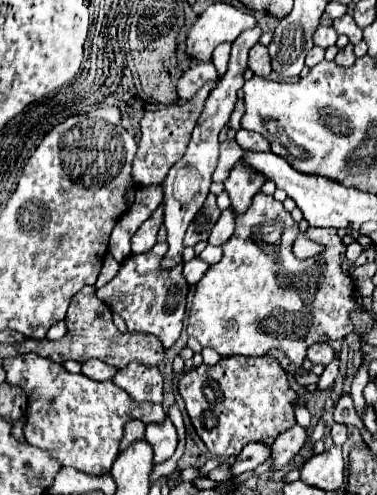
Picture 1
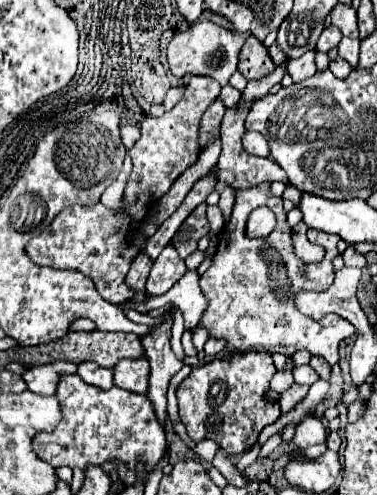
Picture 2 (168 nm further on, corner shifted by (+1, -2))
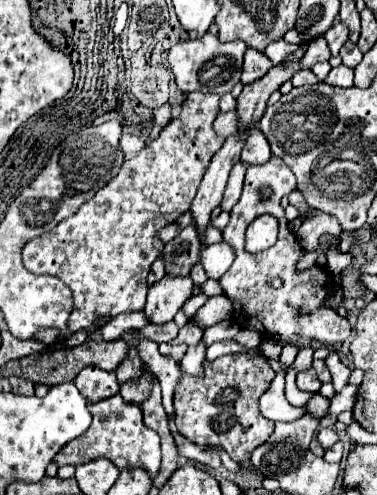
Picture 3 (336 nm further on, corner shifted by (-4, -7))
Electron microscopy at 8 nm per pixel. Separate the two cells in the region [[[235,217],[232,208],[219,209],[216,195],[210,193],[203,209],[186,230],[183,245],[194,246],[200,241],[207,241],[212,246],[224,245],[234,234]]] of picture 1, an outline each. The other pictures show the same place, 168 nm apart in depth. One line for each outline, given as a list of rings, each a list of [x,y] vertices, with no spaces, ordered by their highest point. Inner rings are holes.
[[[210,193],[203,209],[197,214],[195,220],[188,227],[183,237],[183,245],[194,246],[200,241],[207,241],[214,225],[222,215],[223,210],[218,208],[217,197],[214,193]]]
[[[232,208],[223,210],[222,215],[214,225],[212,232],[207,239],[208,244],[212,246],[221,246],[232,237],[235,229],[235,217]]]

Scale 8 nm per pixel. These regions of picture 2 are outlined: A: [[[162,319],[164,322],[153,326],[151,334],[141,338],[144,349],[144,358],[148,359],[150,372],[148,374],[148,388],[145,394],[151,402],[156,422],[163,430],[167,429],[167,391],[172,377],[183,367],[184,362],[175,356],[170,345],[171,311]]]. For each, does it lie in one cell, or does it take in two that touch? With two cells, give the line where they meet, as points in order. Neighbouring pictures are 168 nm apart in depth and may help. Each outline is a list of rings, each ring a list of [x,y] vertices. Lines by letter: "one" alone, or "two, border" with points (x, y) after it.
A: one

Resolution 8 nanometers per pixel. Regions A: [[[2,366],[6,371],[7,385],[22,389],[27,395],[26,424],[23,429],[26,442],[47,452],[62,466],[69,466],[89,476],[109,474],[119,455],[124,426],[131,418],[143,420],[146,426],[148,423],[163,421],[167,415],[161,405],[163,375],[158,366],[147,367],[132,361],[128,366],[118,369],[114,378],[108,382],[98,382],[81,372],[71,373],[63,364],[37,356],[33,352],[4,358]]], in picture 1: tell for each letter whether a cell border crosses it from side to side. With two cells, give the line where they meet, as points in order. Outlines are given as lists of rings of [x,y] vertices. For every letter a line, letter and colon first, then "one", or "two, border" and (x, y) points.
A: two, border (111, 379), (134, 400), (160, 404)

